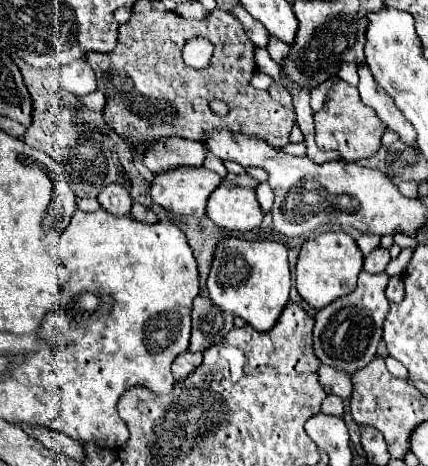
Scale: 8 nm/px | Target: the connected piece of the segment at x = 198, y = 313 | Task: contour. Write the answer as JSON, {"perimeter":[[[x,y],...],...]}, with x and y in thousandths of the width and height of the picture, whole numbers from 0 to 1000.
{"perimeter":[[[460,637],[451,655],[451,706],[442,753],[479,753],[512,736],[544,706],[544,676],[502,659],[488,642]]]}

